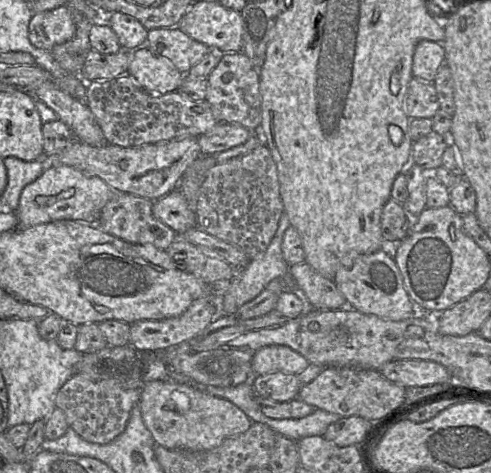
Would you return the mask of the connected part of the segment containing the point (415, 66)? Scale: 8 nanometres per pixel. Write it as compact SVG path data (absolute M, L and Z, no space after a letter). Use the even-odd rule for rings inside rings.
M422 40L413 54L412 75L425 82L433 82L439 68L445 63L442 43Z

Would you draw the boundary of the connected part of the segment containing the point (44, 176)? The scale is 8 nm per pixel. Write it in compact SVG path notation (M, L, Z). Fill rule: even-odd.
M67 165L45 167L43 173L21 192L16 210L18 228L29 228L58 220L96 224L102 209L115 193L100 177L77 168Z

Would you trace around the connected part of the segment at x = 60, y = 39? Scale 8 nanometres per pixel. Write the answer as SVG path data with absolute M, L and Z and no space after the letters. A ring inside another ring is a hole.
M62 5L55 9L34 13L29 23L29 40L33 46L51 51L55 46L71 40L76 32L72 10Z

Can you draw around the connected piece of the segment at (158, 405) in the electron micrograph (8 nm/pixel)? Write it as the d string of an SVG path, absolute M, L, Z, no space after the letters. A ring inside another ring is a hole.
M172 381L145 383L141 390L140 408L155 443L168 449L212 450L226 439L246 432L253 424L232 402Z

